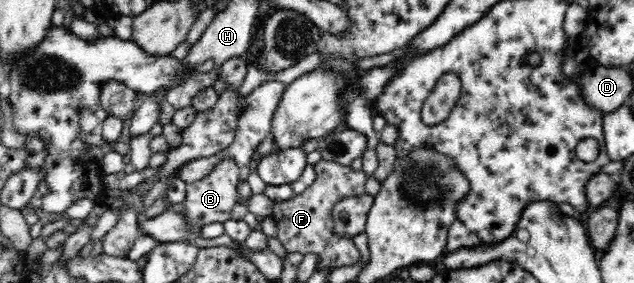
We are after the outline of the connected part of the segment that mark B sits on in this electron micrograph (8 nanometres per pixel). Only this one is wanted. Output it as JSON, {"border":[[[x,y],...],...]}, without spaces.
{"border":[[[223,157],[211,169],[210,173],[187,184],[187,193],[180,200],[182,205],[180,214],[188,221],[188,224],[203,229],[210,224],[225,224],[231,219],[231,211],[239,203],[236,192],[239,182],[239,168],[240,166],[233,158]]]}

